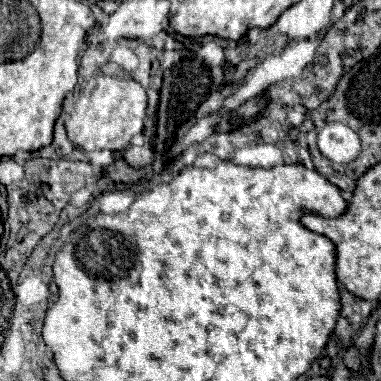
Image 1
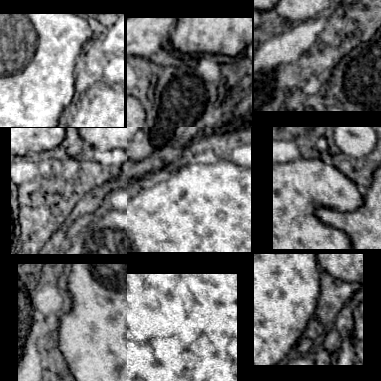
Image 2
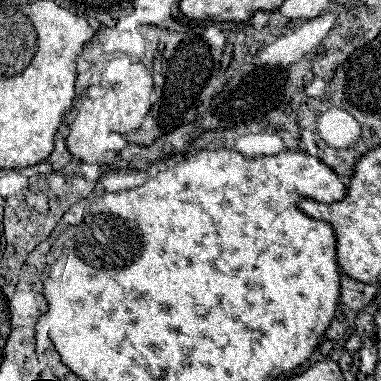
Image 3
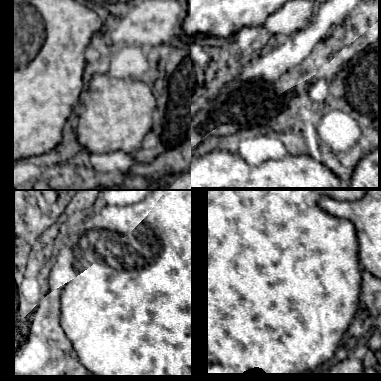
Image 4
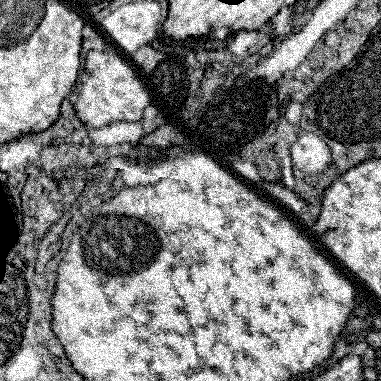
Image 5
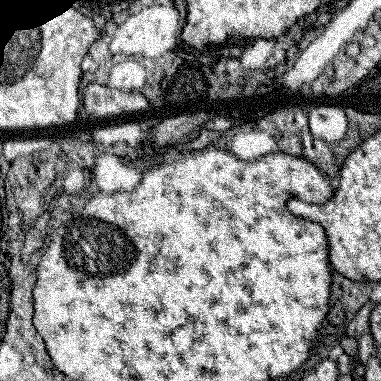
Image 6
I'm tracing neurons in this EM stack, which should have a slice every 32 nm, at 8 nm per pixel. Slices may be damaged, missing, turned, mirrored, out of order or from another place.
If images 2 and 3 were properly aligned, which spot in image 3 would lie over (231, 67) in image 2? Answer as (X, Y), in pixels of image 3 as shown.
(237, 35)

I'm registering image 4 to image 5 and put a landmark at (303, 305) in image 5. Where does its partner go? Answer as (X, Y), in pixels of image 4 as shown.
(306, 304)

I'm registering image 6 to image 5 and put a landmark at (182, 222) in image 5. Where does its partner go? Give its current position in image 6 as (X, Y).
(158, 229)

